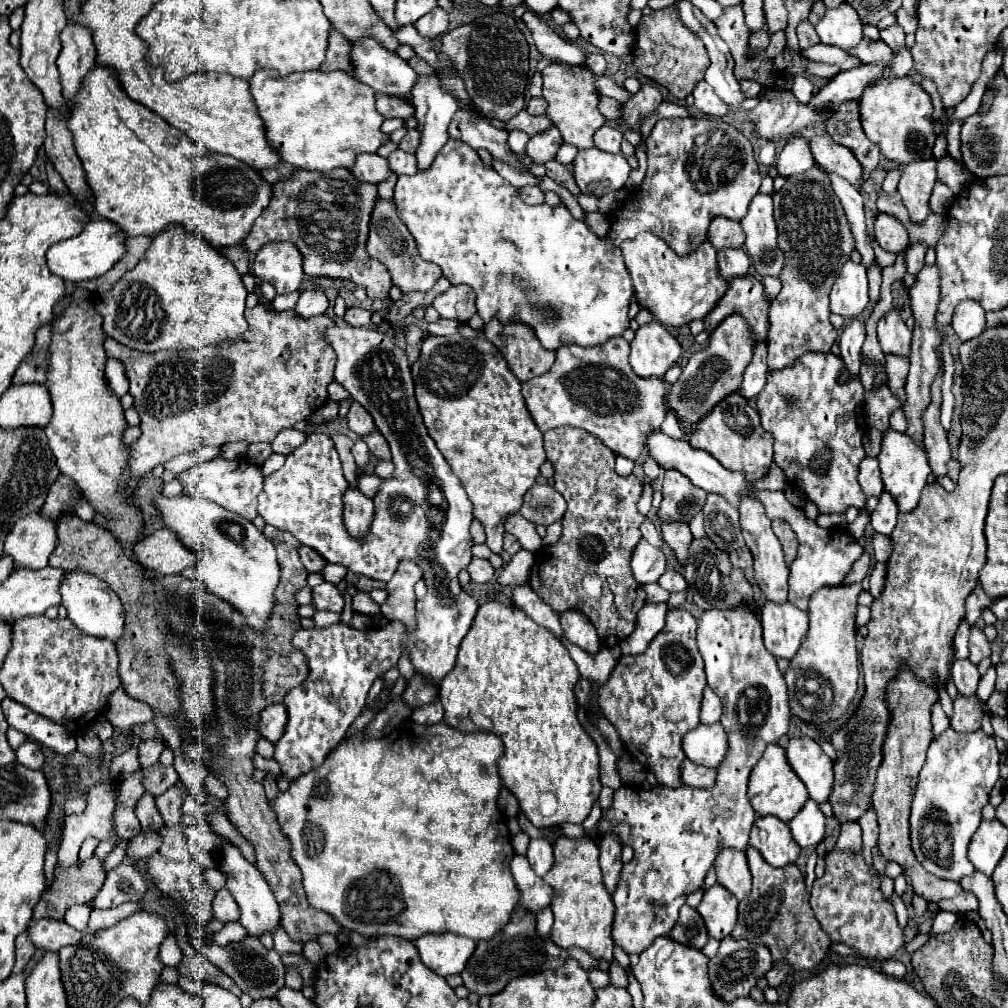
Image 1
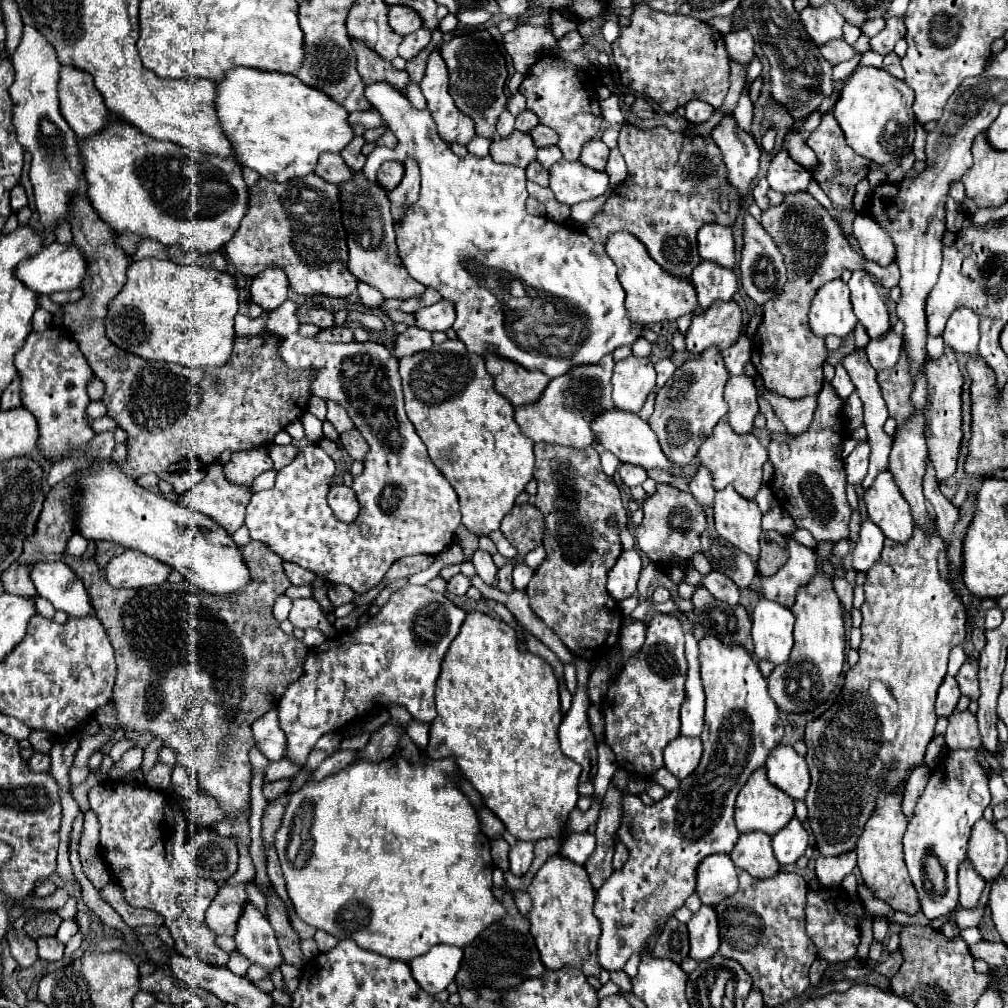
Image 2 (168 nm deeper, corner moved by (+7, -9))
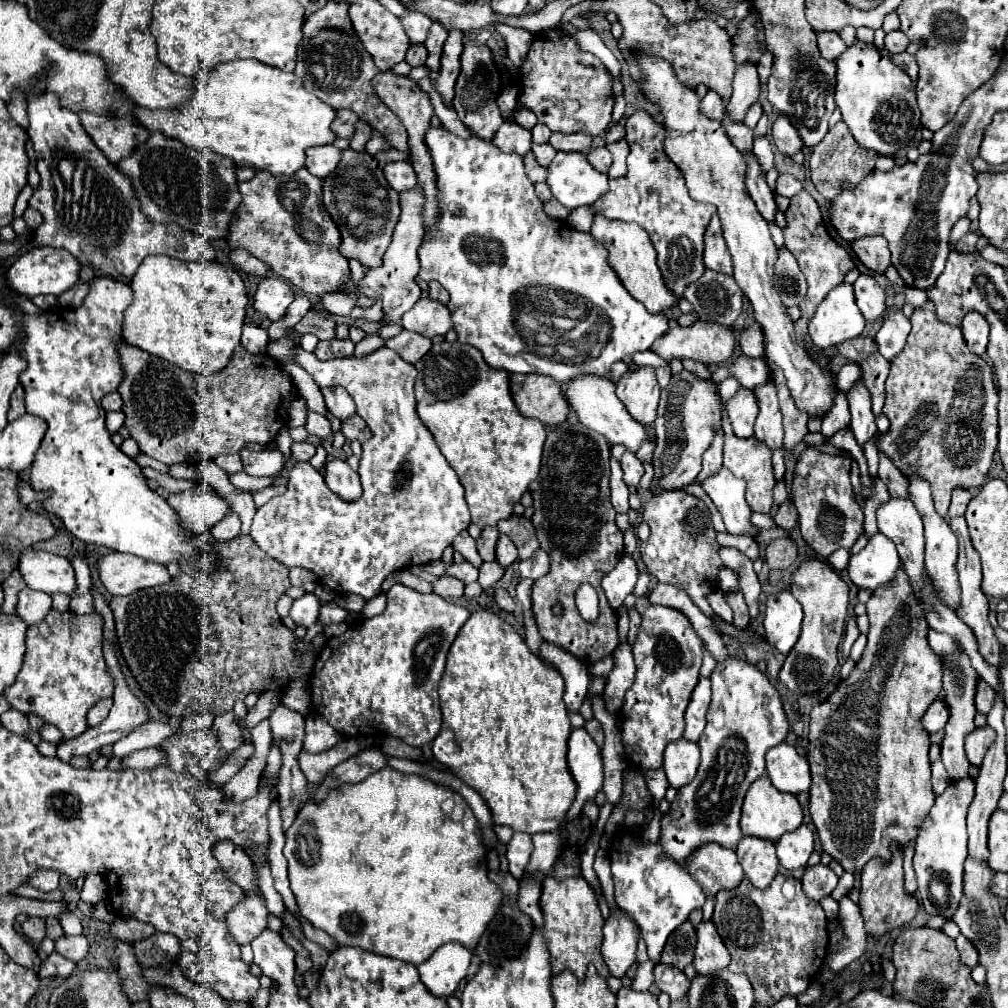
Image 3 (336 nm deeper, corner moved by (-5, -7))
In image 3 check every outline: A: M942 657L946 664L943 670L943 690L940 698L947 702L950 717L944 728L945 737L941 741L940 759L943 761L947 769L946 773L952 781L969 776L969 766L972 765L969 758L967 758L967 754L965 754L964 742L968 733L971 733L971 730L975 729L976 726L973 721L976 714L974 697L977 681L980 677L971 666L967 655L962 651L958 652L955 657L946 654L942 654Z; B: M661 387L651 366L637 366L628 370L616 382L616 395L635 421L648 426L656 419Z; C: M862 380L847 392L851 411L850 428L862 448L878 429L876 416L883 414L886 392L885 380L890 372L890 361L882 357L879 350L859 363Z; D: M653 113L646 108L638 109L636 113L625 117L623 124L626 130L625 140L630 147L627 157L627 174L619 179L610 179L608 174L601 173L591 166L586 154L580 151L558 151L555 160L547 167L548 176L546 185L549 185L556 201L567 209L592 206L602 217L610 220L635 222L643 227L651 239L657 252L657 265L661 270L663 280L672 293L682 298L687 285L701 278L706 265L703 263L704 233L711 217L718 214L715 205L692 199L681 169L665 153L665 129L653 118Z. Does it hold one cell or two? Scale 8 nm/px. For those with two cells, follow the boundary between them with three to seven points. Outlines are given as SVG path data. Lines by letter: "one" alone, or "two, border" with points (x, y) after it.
A: one
B: one
C: two, border (862, 380), (870, 396), (871, 412), (875, 416)
D: two, border (610, 179), (609, 188), (591, 205)

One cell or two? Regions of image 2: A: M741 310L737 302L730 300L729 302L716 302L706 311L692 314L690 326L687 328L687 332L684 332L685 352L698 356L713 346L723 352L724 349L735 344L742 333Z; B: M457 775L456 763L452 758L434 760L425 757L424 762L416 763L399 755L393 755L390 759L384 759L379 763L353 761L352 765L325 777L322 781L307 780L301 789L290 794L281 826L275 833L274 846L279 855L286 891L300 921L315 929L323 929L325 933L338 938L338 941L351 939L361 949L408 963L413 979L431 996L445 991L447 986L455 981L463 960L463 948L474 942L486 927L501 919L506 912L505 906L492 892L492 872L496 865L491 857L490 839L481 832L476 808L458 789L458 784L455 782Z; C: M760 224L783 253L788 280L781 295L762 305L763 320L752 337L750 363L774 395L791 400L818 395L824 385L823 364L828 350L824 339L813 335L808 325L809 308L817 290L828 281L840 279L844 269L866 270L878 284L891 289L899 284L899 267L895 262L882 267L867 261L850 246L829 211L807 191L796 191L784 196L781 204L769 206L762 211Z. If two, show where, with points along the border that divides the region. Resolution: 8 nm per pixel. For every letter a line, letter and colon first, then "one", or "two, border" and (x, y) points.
A: one
B: two, border (462, 948), (453, 944), (434, 944), (422, 954), (415, 956), (408, 963)
C: one

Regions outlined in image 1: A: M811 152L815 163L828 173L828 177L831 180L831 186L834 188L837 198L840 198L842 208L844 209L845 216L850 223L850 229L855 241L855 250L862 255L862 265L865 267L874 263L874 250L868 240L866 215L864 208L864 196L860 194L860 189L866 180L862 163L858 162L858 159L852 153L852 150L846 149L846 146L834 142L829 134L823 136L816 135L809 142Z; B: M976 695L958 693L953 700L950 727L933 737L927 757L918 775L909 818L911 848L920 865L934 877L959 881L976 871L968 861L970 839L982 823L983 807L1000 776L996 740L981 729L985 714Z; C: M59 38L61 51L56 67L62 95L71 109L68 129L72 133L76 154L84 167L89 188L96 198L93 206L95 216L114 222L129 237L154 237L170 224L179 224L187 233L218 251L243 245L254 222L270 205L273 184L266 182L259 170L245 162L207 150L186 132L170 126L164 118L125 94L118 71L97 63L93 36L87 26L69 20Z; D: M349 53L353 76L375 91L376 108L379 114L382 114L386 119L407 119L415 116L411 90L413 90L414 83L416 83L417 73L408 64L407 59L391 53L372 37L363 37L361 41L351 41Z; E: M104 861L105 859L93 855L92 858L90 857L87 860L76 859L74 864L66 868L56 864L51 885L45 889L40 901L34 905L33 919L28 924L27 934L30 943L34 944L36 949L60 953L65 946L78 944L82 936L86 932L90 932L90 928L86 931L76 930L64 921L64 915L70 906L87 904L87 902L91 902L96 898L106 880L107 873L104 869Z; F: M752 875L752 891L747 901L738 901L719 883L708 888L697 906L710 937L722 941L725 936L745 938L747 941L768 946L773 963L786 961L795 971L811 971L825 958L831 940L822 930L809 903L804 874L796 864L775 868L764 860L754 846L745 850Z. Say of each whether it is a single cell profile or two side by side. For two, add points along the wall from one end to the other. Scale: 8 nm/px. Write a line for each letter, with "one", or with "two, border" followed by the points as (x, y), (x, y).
A: two, border (828, 173), (832, 172), (844, 178), (859, 190)
B: two, border (949, 727), (959, 732), (981, 729)
C: two, border (96, 62), (94, 67), (81, 80), (69, 104)
D: two, border (375, 93), (384, 92), (395, 96), (410, 97)
E: two, border (33, 918), (54, 917), (59, 920), (63, 919)
F: two, border (739, 901), (737, 905), (737, 918), (731, 934)

